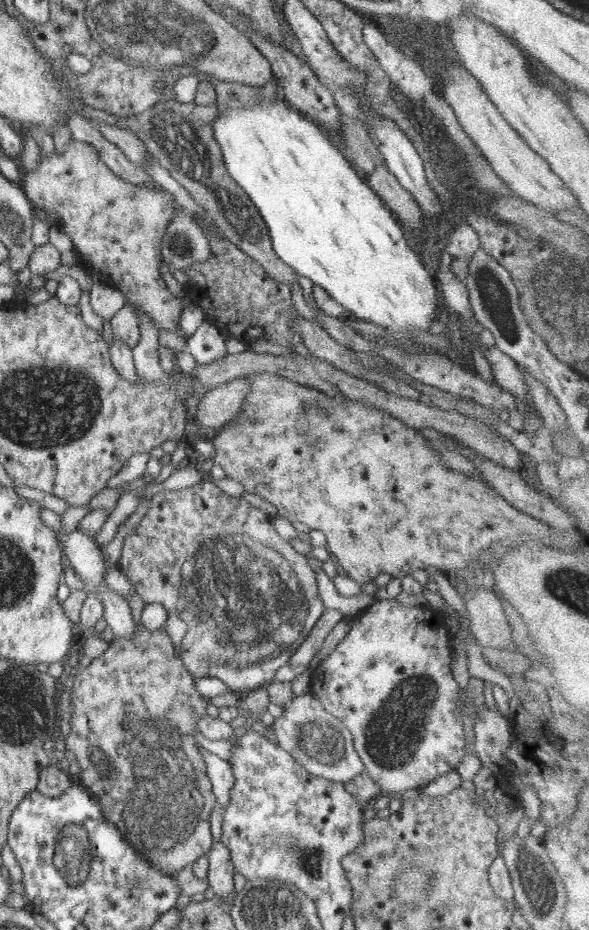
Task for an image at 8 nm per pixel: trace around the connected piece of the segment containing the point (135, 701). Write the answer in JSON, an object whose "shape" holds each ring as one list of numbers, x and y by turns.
{"shape":[[136,623,134,628,134,638,114,638,109,643,109,648,98,658,92,660,87,668,82,668,74,672,74,682,71,689,71,708,72,719,70,719,70,730,66,736,66,750,74,753,78,760,79,767,82,770,79,777,76,778,81,786,96,798,99,802,99,808,102,815,112,824,118,826,126,842,142,858,152,862,146,862,147,869,154,867,156,872,162,875,175,875,182,871,188,864,192,864,197,858,206,855,210,845,212,845,213,836,210,826,210,814,215,806,215,795,211,791,210,780,207,778,206,764,203,763,202,754,199,752,198,743,198,719,206,715,206,707,210,702,208,697,202,696,196,686,194,686,194,677,189,670,178,659,177,651,174,649,171,638,163,629,149,630]]}

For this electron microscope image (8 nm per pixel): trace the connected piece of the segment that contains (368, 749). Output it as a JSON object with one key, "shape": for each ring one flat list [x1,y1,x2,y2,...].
{"shape":[[394,600,375,601,363,610,360,614,352,616,352,628,346,638,336,646,334,652,326,657,317,667,312,670,313,681,310,683,310,690,318,697,320,703,329,715,336,717,344,726,346,731,353,738,353,746,358,754,366,772,370,778,380,786,382,791,404,793,412,788,419,789,427,785,436,777,457,771,459,765,466,756,464,723,461,714,456,708,456,701,460,698,460,687,456,682,450,664,452,663,453,636,446,624,446,619,440,610,429,608,427,605,418,608,404,608,396,604]]}

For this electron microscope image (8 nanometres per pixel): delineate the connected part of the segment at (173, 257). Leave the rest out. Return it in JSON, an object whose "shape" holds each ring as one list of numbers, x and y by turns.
{"shape":[[182,208,174,211,170,225,160,237,162,261,184,272,197,263,208,261,210,254,210,241,192,214]]}

